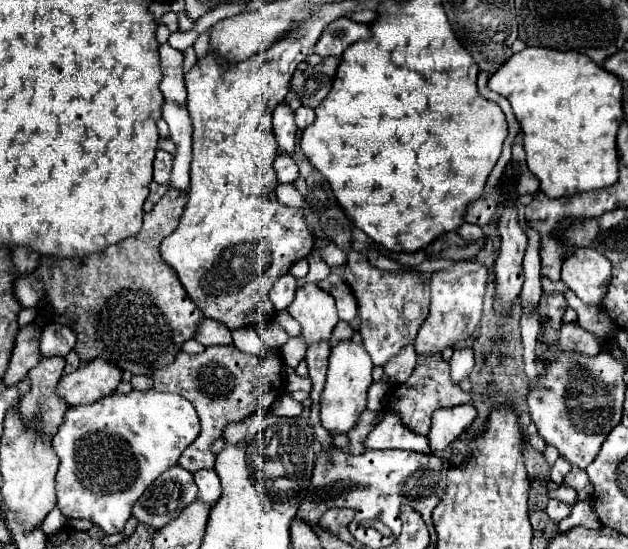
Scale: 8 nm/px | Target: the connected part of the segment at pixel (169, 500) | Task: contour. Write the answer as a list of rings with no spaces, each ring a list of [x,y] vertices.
[[[172,466],[162,476],[158,476],[144,494],[136,500],[132,516],[150,528],[160,530],[196,500],[198,488],[194,486],[192,474],[180,466]]]

